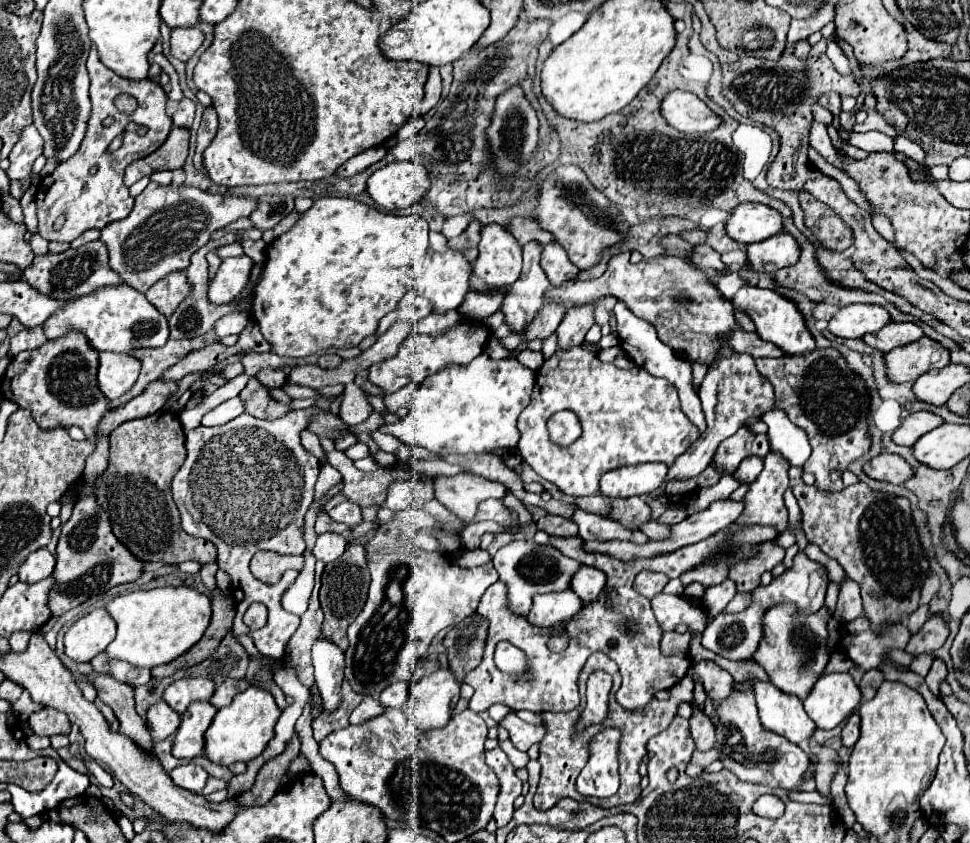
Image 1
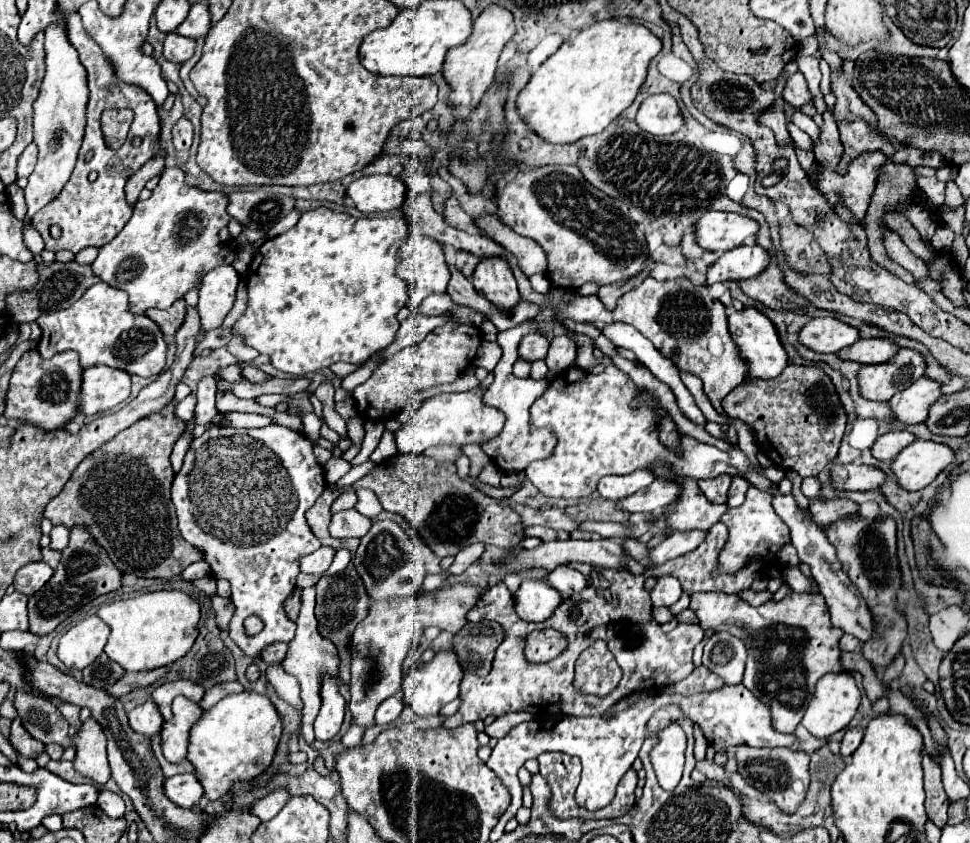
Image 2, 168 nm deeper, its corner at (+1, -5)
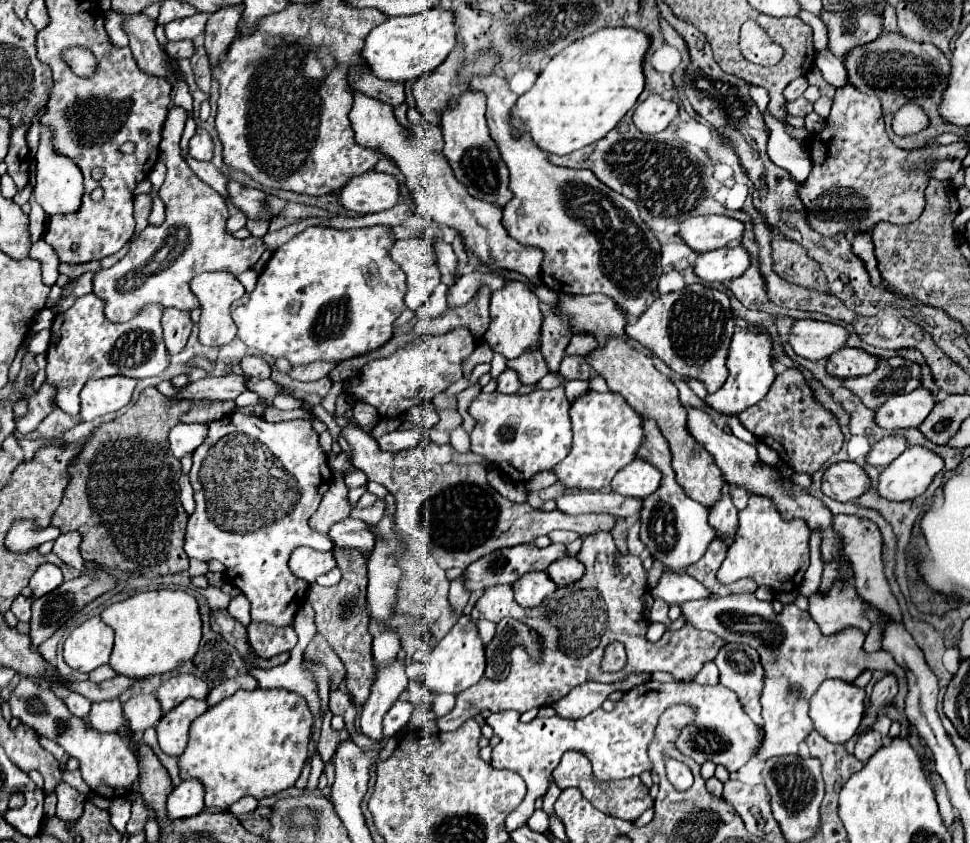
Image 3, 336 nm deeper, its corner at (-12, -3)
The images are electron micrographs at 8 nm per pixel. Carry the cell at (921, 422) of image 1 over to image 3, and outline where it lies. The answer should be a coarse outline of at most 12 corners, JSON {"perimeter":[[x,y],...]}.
{"perimeter":[[890,435],[874,443],[866,461],[888,467],[908,449],[902,435]]}

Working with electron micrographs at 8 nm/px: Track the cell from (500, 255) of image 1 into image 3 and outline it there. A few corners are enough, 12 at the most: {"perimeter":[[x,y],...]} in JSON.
{"perimeter":[[510,279],[490,297],[484,341],[506,359],[540,345],[540,301]]}

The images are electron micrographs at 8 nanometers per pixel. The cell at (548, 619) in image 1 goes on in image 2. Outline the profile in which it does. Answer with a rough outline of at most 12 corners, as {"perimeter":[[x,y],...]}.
{"perimeter":[[545,579],[513,593],[523,621],[543,621],[563,597]]}

